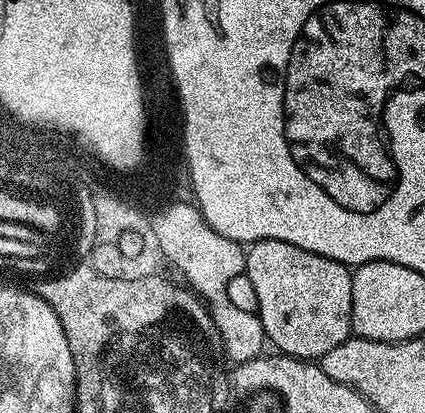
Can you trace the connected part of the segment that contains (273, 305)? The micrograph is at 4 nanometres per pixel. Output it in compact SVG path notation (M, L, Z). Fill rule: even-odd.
M254 240L245 253L243 274L255 286L256 316L262 322L266 341L273 343L278 353L317 362L327 350L335 350L335 346L350 339L353 332L350 265L323 254L311 254L311 250L291 246L291 242Z

